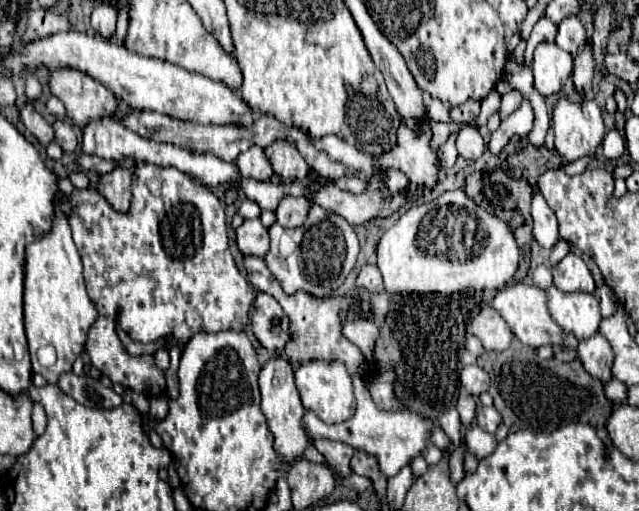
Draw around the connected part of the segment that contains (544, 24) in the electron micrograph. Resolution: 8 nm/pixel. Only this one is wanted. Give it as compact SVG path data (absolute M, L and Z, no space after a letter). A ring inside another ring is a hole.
M541 17L533 31L531 31L531 37L527 39L527 49L525 49L525 63L531 63L531 57L533 57L533 49L543 43L543 41L555 41L557 37L557 25L549 19L549 17Z

